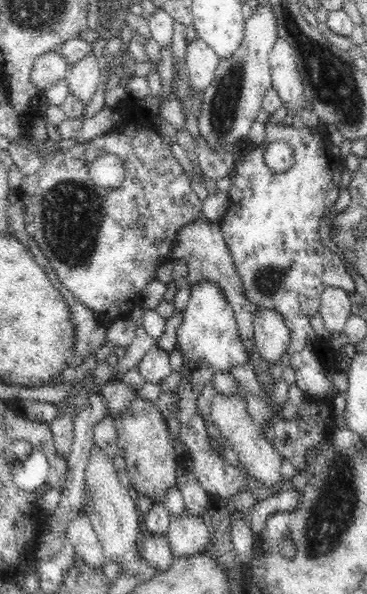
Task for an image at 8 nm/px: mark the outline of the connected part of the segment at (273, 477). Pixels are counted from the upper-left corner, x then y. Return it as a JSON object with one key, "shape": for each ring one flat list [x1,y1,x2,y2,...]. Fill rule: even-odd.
{"shape":[[216,392,212,399,210,420,217,430,221,431,223,438,229,440,229,444,233,446,233,450,237,453,238,464,245,467,259,483,275,488,281,484,281,462,284,458,275,451,265,435,259,433,261,425,255,424,251,415,247,413,247,401,244,398,245,394,223,396]]}

